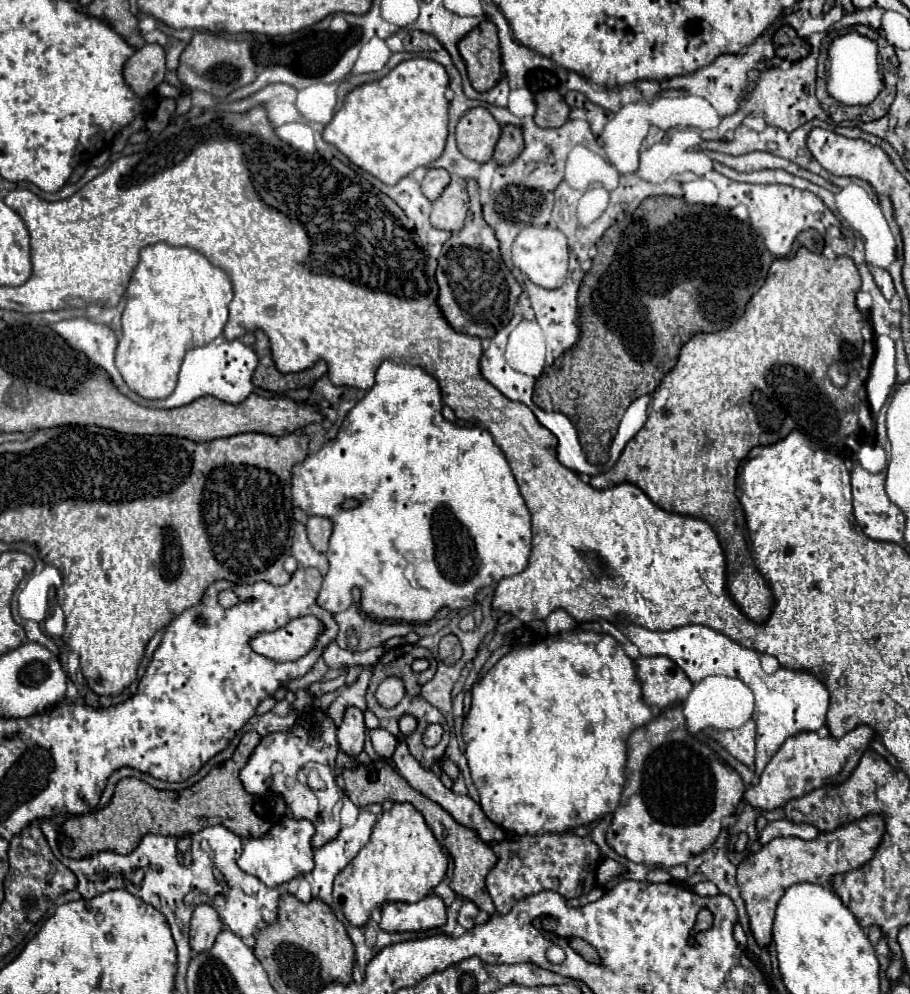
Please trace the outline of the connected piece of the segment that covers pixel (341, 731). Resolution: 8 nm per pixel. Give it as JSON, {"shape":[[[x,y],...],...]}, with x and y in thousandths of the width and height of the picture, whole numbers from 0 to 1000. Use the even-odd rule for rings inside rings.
{"shape":[[[382,712],[378,716],[378,724],[369,734],[371,748],[374,753],[385,759],[393,761],[400,755],[400,742],[402,742],[402,730],[400,730],[400,720],[398,714],[393,712]]]}

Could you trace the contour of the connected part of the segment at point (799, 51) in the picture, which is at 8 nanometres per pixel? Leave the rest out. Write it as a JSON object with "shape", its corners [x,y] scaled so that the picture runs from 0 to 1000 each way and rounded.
{"shape":[[[866,24],[855,28],[855,32],[851,36],[851,48],[853,48],[855,58],[868,60],[868,62],[881,60],[890,52],[890,44],[884,38],[879,38],[875,34],[875,30],[870,26],[866,26]]]}

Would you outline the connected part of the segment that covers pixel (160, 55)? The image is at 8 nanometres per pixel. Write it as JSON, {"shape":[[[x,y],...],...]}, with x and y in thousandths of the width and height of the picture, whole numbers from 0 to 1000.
{"shape":[[[158,44],[138,60],[134,74],[149,97],[158,101],[180,80],[180,50],[174,44]]]}

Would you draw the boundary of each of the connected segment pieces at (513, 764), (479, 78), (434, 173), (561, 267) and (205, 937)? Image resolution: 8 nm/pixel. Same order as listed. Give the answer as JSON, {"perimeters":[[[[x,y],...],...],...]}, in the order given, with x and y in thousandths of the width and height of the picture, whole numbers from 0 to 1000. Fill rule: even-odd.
{"perimeters":[[[[609,614],[600,622],[602,640],[593,646],[587,646],[576,652],[565,652],[556,660],[552,660],[519,692],[519,708],[508,728],[508,742],[512,738],[512,761],[516,779],[521,785],[521,791],[527,799],[527,809],[532,819],[552,835],[567,837],[567,839],[618,839],[624,835],[631,835],[635,831],[648,829],[670,817],[677,815],[681,807],[681,799],[686,793],[686,773],[688,773],[688,742],[695,734],[712,728],[716,724],[714,710],[705,702],[705,692],[699,682],[699,674],[695,664],[686,658],[681,646],[677,646],[668,638],[655,638],[655,636],[642,636],[633,634],[631,622],[620,614]]],[[[530,20],[514,32],[503,42],[503,52],[512,64],[521,91],[534,93],[552,78],[547,32],[538,20]]],[[[470,169],[464,185],[464,193],[470,201],[479,201],[484,197],[484,193],[488,193],[490,189],[490,173],[488,171],[479,171],[479,169]]],[[[578,227],[563,247],[563,264],[582,284],[596,290],[615,290],[624,276],[624,243],[613,229]]],[[[220,909],[213,915],[211,928],[209,928],[209,952],[215,958],[231,956],[242,938],[244,938],[244,928],[237,915],[229,909]]]]}

